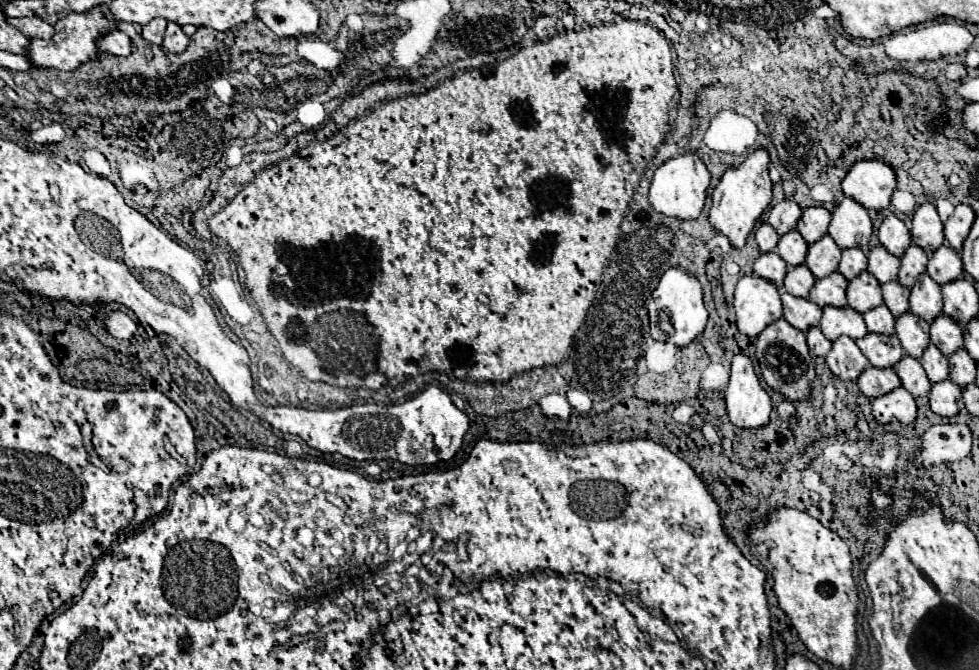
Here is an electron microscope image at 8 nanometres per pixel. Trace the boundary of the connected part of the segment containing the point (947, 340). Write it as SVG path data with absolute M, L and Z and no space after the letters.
M941 314L931 324L931 342L949 358L953 352L963 348L963 330Z

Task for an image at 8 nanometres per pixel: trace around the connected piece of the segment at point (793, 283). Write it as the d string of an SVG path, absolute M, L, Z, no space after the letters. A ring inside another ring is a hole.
M805 264L797 266L797 268L789 268L791 272L787 272L783 288L797 298L807 298L809 290L815 284L815 276L809 272L809 268L805 268Z

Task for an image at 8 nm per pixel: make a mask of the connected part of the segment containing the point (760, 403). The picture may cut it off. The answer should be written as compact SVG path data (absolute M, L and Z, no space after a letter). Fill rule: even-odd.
M745 354L733 356L725 406L731 424L737 428L763 428L769 424L771 398L759 384L753 362Z

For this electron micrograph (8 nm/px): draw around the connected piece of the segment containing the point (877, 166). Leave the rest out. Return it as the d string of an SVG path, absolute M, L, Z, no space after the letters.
M859 160L843 180L843 194L879 214L889 206L895 184L895 174L887 164L879 160Z

